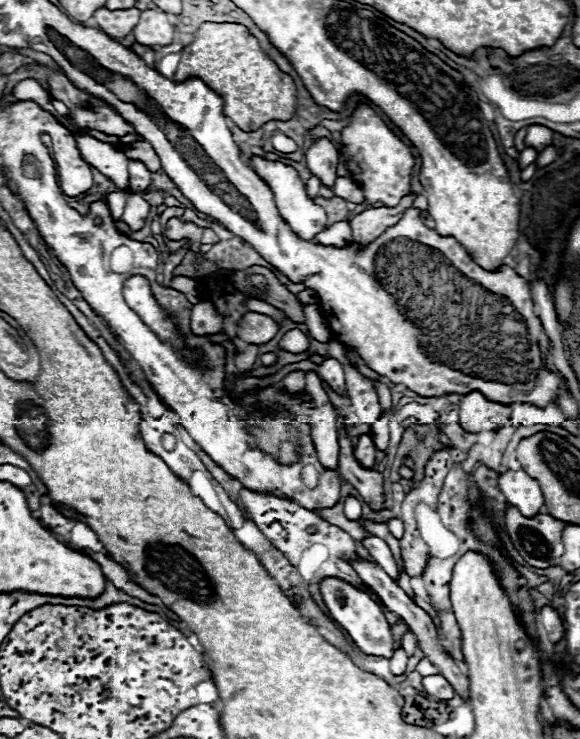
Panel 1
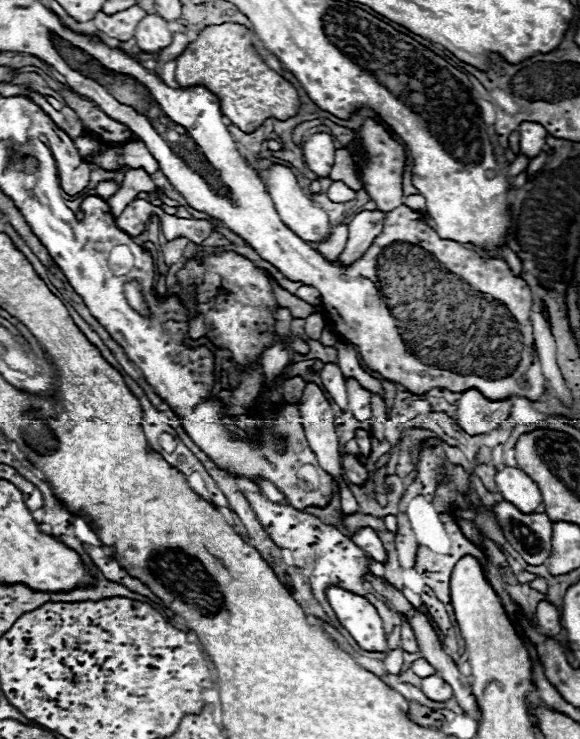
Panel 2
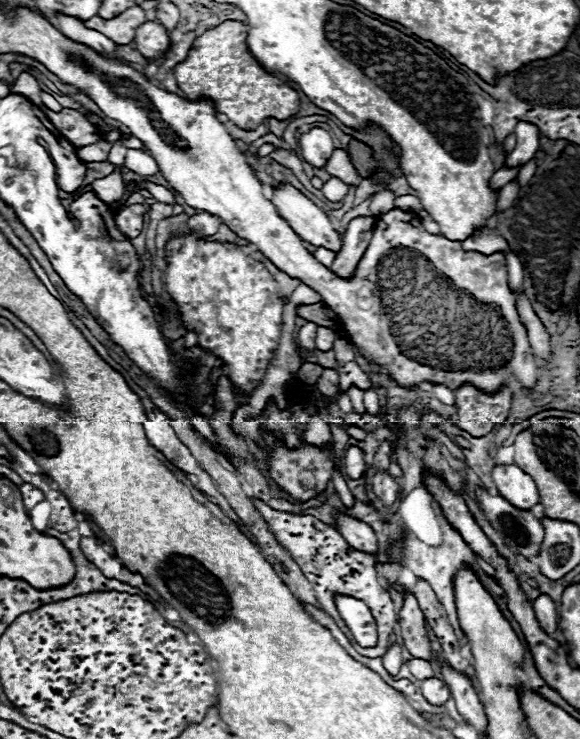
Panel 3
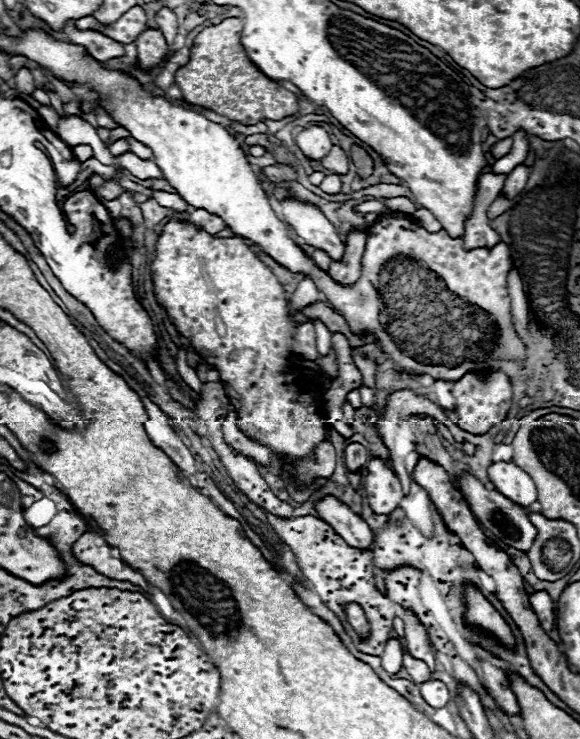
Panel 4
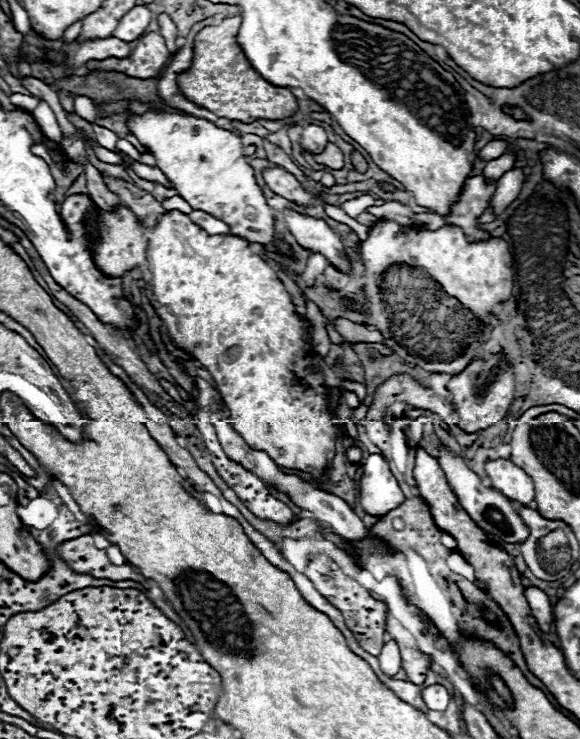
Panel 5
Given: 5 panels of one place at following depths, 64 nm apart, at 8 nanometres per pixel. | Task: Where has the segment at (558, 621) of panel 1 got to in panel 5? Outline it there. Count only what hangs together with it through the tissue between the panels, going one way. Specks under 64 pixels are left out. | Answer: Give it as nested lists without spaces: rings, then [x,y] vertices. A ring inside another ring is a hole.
[[[526,588],[524,590],[524,596],[528,600],[528,606],[532,610],[532,616],[536,618],[538,626],[542,632],[548,632],[550,630],[550,624],[554,620],[554,614],[552,614],[552,604],[550,604],[550,598],[546,596],[546,592],[538,590],[538,588]]]

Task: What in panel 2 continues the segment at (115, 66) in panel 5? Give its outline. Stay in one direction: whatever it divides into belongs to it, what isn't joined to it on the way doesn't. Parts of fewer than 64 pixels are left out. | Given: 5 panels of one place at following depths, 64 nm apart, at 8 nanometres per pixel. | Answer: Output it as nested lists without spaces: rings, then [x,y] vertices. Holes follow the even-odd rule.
[[[146,14],[140,24],[136,26],[134,38],[140,46],[140,50],[146,52],[158,52],[160,48],[166,48],[172,42],[172,32],[168,28],[168,22],[158,14]]]

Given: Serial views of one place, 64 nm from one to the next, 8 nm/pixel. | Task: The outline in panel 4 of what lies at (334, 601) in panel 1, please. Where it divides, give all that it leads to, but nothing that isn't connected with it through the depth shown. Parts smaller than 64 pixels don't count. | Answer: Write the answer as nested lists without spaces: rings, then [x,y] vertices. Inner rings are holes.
[[[350,602],[350,604],[346,604],[344,612],[346,612],[346,620],[352,624],[352,628],[358,632],[358,636],[368,638],[370,636],[370,624],[366,620],[362,606],[356,604],[356,602]]]

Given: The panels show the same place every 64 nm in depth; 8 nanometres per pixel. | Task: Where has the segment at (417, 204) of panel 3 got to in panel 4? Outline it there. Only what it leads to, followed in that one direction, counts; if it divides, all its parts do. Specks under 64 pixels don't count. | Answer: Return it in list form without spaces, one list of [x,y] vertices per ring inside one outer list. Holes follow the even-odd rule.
[[[398,196],[398,198],[388,198],[386,204],[394,210],[400,210],[400,212],[406,212],[406,214],[412,214],[416,212],[416,204],[410,200],[410,198],[404,198],[404,196]]]

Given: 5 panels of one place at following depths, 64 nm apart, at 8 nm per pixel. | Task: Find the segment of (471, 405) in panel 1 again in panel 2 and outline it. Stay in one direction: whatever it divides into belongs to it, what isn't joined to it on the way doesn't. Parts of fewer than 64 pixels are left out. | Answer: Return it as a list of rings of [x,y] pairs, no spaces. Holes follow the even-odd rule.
[[[478,390],[462,392],[456,404],[458,426],[470,436],[484,434],[502,426],[508,420],[512,408],[510,400],[488,400]]]

